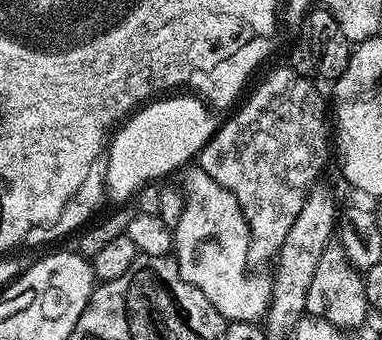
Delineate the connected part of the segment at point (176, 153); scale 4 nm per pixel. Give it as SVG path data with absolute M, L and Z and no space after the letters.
M172 95L170 98L155 99L132 115L129 115L113 133L108 147L106 194L116 204L129 203L134 194L148 184L168 175L176 168L185 167L189 159L195 159L203 147L210 142L212 135L221 125L221 117L205 101L195 95Z

